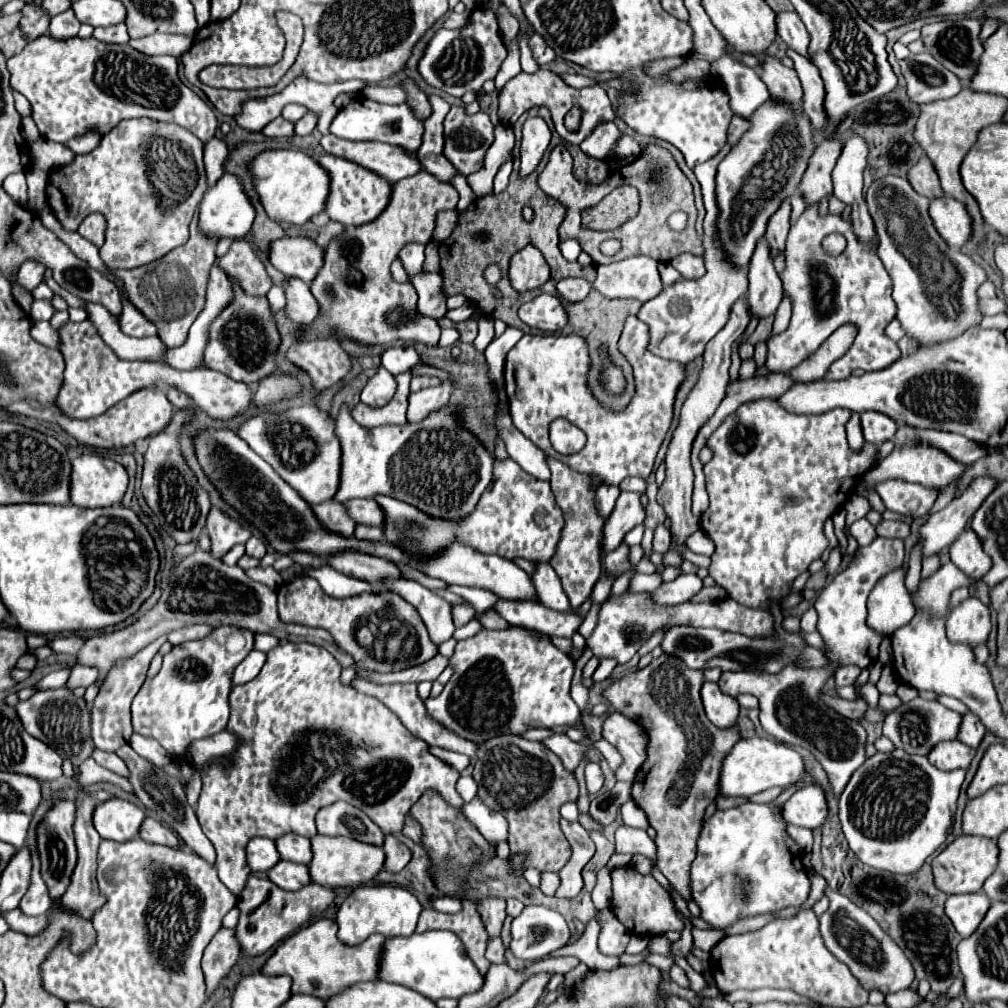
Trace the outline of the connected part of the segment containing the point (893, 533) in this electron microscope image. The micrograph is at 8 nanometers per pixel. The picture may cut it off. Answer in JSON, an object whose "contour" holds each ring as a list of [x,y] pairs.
{"contour":[[[882,520],[876,526],[876,534],[878,536],[886,536],[886,538],[906,538],[910,534],[910,526],[902,520]]]}

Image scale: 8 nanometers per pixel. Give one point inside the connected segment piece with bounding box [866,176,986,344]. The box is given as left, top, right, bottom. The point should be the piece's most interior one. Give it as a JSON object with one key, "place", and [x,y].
{"place":[935,287]}

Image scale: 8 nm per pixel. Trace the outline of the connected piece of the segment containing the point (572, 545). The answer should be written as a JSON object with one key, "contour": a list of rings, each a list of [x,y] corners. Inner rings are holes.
{"contour":[[[546,458],[546,460],[550,460],[550,472],[552,472],[550,484],[556,496],[556,504],[562,508],[562,514],[566,516],[566,526],[562,528],[562,536],[554,552],[554,560],[550,560],[550,566],[556,570],[558,578],[562,580],[562,588],[570,600],[570,606],[576,610],[592,594],[594,584],[602,576],[600,540],[602,540],[604,518],[600,518],[594,508],[594,490],[590,490],[588,476],[574,472],[560,460],[554,458]]]}

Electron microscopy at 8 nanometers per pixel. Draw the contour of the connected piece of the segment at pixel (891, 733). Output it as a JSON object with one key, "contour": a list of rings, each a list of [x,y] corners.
{"contour":[[[914,698],[912,702],[900,704],[896,710],[888,712],[888,716],[884,720],[884,736],[890,738],[894,742],[894,746],[902,748],[904,752],[926,756],[934,748],[934,744],[938,744],[940,740],[954,740],[956,738],[958,728],[960,728],[960,720],[962,720],[960,714],[948,710],[940,702]]]}

